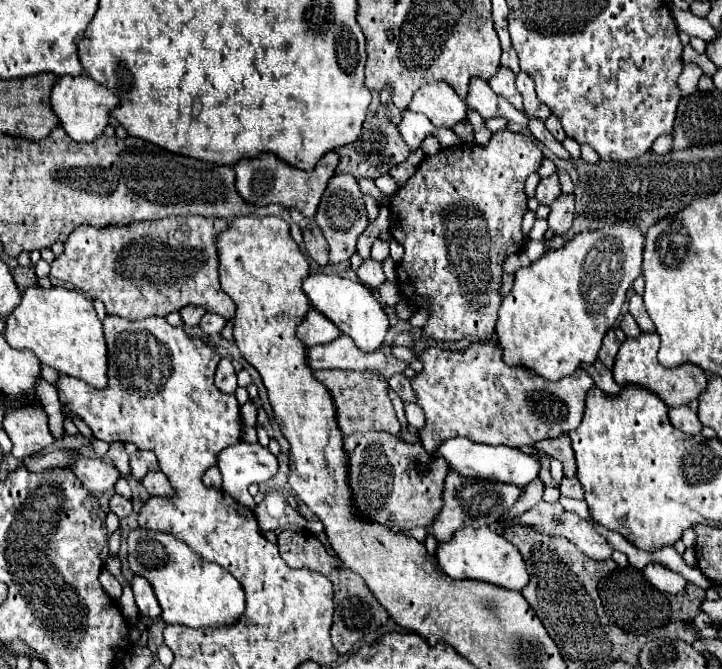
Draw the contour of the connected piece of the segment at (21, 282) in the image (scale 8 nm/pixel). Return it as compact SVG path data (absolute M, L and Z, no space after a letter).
M18 266L12 274L14 274L14 280L22 292L32 286L38 286L38 278L36 278L32 266Z

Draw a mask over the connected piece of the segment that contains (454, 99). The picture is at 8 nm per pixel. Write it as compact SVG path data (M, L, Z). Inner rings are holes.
M434 82L420 88L408 110L424 114L434 128L452 128L466 118L466 104L446 82Z

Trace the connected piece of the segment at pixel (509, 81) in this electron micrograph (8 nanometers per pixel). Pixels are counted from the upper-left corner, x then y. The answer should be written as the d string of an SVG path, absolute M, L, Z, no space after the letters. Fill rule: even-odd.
M500 66L500 70L498 70L490 80L488 80L488 84L490 84L490 88L492 88L494 92L498 92L498 94L500 94L500 86L510 86L510 90L512 90L512 86L514 86L514 98L522 98L520 92L516 90L514 80L516 80L516 76L512 74L512 70Z

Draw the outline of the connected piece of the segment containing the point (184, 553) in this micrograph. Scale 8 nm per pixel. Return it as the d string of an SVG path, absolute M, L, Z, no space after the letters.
M136 528L126 538L128 568L150 582L166 624L190 628L216 628L236 622L244 612L244 590L240 582L222 566L204 560L182 540L168 532Z

